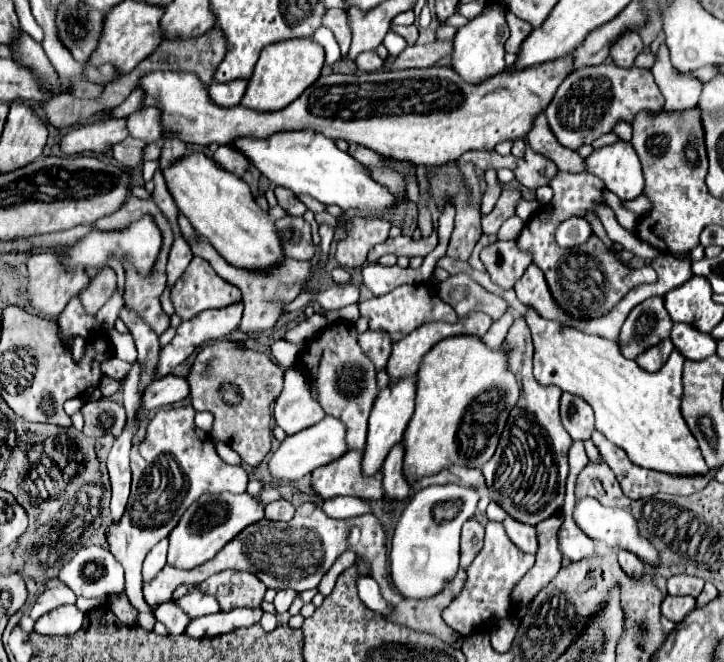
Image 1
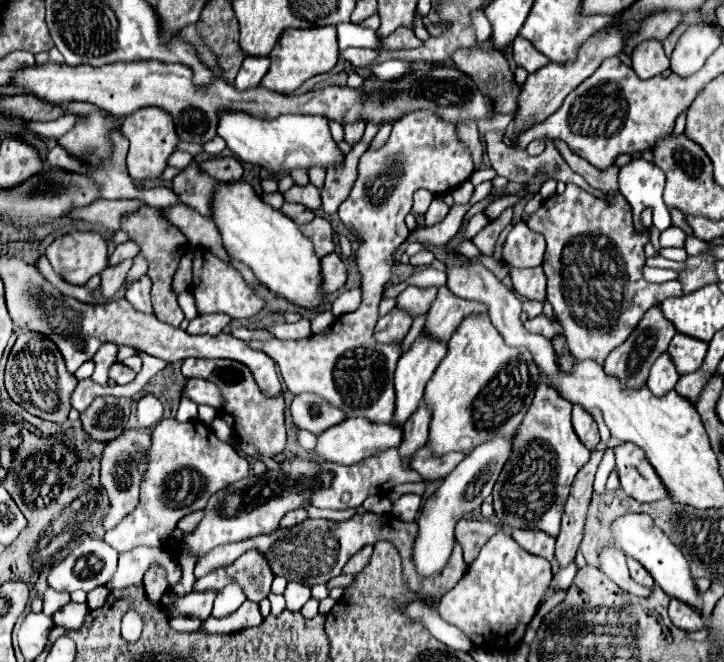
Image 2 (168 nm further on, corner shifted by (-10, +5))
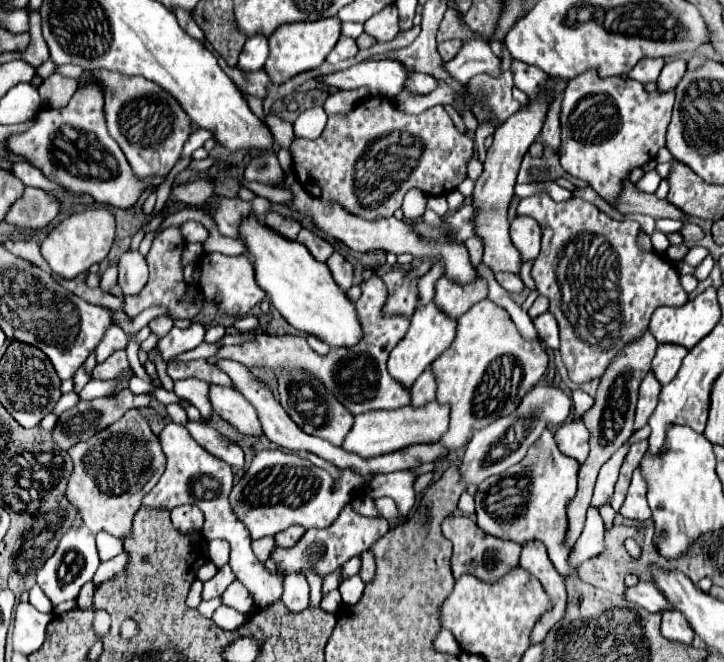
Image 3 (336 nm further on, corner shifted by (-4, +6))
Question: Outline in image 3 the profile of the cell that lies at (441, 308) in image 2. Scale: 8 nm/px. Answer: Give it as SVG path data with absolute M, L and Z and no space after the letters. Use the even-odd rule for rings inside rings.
M476 276L470 284L458 284L450 278L440 278L436 282L434 302L442 308L450 318L458 320L464 312L468 312L476 302L488 296L488 286L482 276Z

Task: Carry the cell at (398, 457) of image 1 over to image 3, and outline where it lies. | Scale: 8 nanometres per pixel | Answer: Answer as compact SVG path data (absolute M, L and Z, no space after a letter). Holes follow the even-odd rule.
M426 368L412 386L412 406L424 406L436 396L436 378L432 368Z

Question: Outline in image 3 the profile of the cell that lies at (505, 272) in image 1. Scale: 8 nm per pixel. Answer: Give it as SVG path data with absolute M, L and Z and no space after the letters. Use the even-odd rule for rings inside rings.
M516 216L510 224L510 238L514 246L520 250L522 260L534 260L538 256L542 230L534 218Z

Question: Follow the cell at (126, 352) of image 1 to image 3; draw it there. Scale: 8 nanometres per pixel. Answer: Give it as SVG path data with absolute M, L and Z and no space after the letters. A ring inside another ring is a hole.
M90 380L82 390L80 390L80 400L92 400L92 398L98 398L98 396L106 396L108 392L112 392L112 388L116 386L118 382L116 380L110 380L110 382L102 382L102 380Z

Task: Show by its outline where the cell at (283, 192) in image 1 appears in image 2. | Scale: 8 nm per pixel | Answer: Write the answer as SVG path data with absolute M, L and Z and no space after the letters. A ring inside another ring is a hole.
M284 203L282 205L282 213L288 215L294 223L302 225L302 223L308 223L314 219L314 211L310 211L308 207L304 207L302 203ZM300 215L308 215L308 217L300 217Z

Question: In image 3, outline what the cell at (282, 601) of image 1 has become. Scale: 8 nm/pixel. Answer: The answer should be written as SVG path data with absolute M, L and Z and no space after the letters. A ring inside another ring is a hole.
M286 574L282 602L292 612L306 610L310 604L310 586L302 574Z

